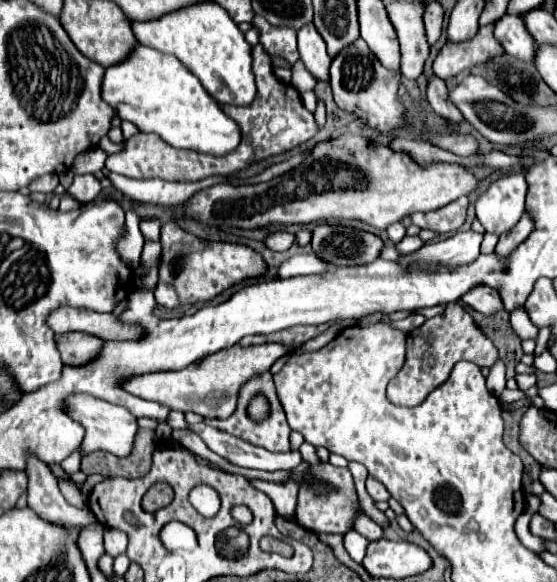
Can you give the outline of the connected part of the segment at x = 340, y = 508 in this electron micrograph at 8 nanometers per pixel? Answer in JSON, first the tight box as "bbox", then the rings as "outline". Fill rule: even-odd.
{"bbox":[296,464,358,534],"outline":[[[318,464],[312,468],[312,474],[328,484],[332,484],[336,490],[326,492],[316,486],[300,488],[298,494],[298,508],[296,508],[296,522],[308,530],[322,532],[322,534],[346,534],[350,530],[350,522],[356,518],[358,510],[358,496],[354,490],[352,474],[348,468],[336,468],[332,464]]]}

